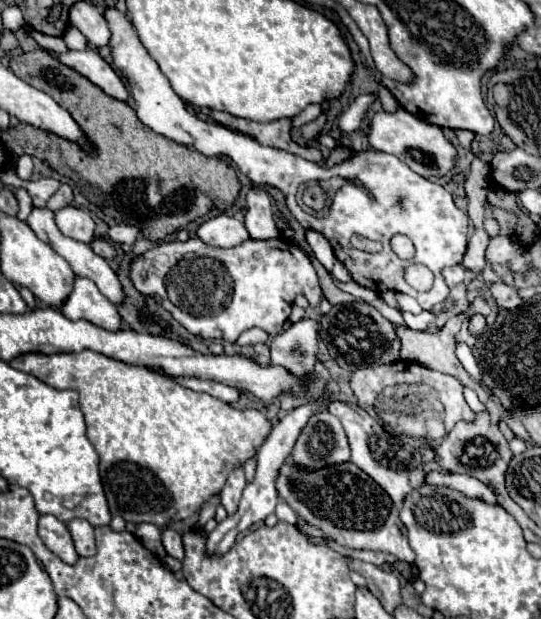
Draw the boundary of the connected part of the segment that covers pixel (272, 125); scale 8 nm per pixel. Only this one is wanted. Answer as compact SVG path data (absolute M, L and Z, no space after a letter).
M213 111L211 115L213 115L213 119L217 123L221 123L221 125L233 129L233 131L239 131L239 133L245 133L245 135L253 137L261 145L285 149L285 151L291 151L291 153L295 153L299 157L305 157L309 161L315 161L315 163L323 161L323 155L321 155L319 149L315 149L315 147L301 147L301 145L297 145L291 139L291 135L289 135L291 119L289 117L277 119L277 121L267 121L267 123L257 123L257 121L235 117L235 115L225 113L225 111Z

